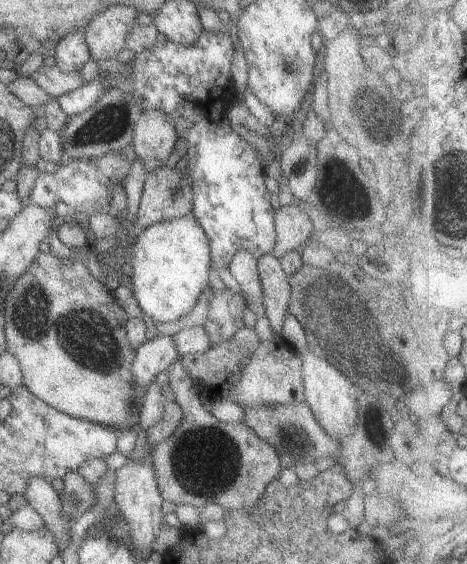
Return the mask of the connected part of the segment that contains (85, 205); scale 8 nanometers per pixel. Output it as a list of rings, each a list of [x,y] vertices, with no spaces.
[[[121,153],[104,154],[85,160],[71,159],[67,163],[59,164],[53,173],[38,174],[31,187],[28,202],[48,208],[60,200],[83,215],[94,212],[105,214],[108,212],[110,195],[114,187],[123,187],[130,163]]]

